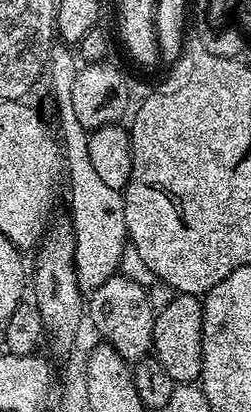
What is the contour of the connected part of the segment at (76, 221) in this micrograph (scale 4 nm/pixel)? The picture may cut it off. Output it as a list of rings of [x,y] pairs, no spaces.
[[[65,42],[51,45],[48,60],[48,81],[55,98],[59,120],[59,138],[63,143],[65,174],[69,178],[69,206],[71,208],[72,232],[75,236],[75,273],[82,291],[93,291],[101,283],[116,275],[120,258],[127,247],[127,227],[125,226],[122,193],[106,185],[98,173],[94,172],[89,157],[90,133],[81,125],[73,109],[73,83],[80,70],[80,63],[72,47]]]

